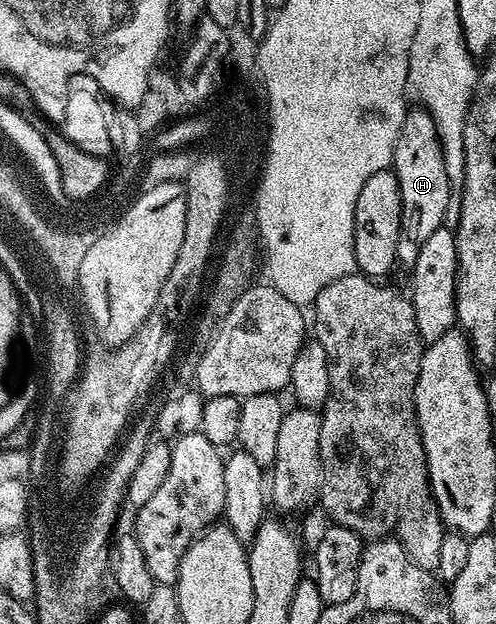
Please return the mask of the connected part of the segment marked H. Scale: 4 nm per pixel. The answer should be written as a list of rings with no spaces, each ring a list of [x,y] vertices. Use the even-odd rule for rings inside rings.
[[[425,109],[407,110],[400,137],[396,141],[392,170],[400,185],[402,202],[402,224],[398,242],[398,263],[412,269],[416,265],[416,253],[420,245],[436,233],[447,222],[446,210],[451,210],[452,192],[448,173],[444,169],[442,142],[438,139],[438,130],[432,117]]]

